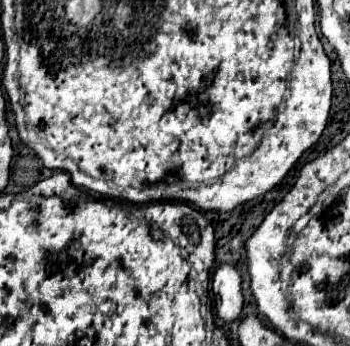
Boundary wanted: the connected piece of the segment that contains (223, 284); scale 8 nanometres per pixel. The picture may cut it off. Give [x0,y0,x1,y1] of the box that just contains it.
[213,265,245,323]

